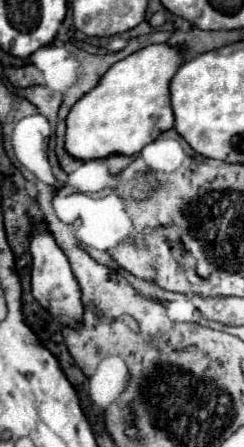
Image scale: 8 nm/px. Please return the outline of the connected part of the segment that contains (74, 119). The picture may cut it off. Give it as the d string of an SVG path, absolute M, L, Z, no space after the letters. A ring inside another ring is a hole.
M157 43L143 47L135 51L133 55L117 61L107 73L101 83L85 95L85 99L79 99L73 105L73 111L69 111L67 117L67 135L65 135L65 149L77 157L77 159L105 159L109 155L135 155L139 153L147 143L155 141L161 133L169 131L175 125L173 109L169 101L169 83L177 69L183 65L187 57L187 45L167 45Z

